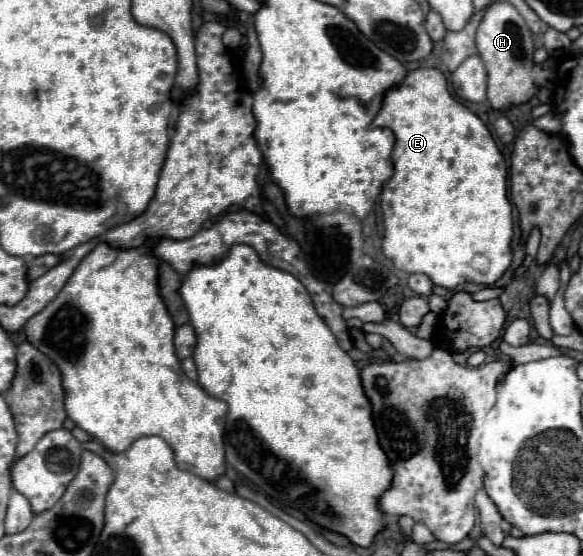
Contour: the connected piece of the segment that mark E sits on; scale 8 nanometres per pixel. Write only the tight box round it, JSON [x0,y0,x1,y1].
[374,68,514,288]

